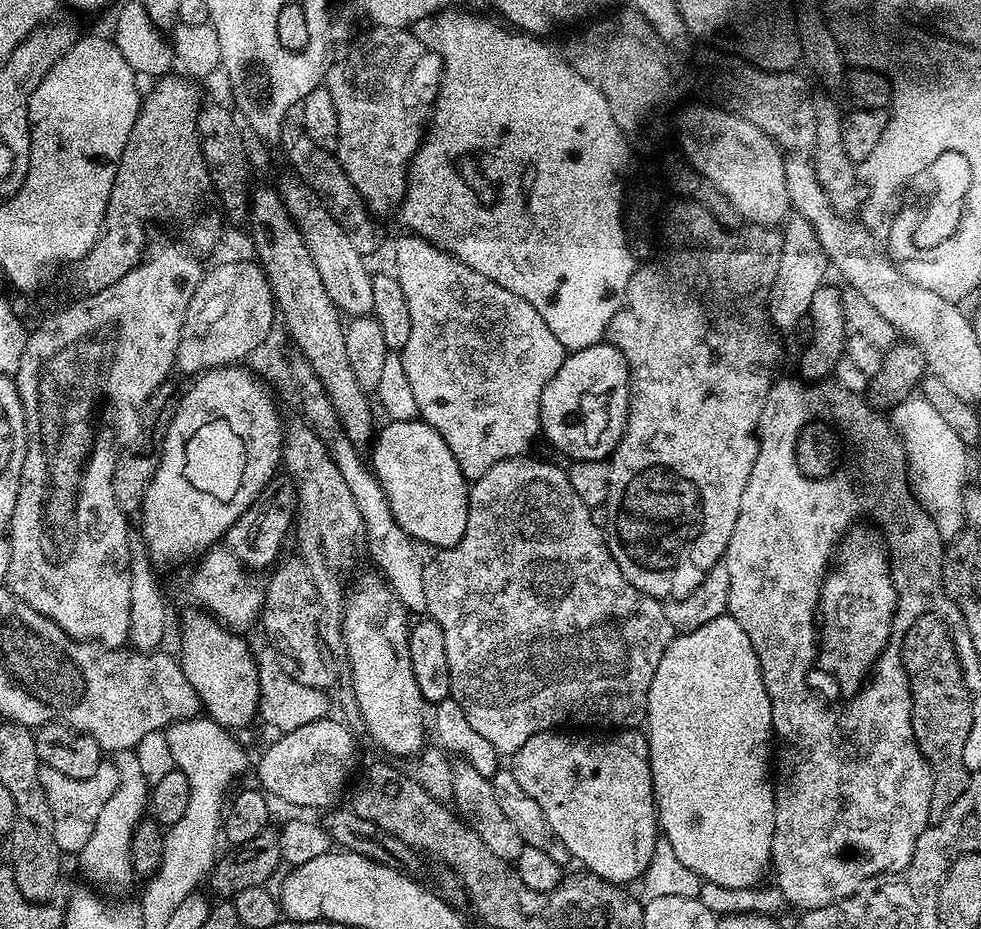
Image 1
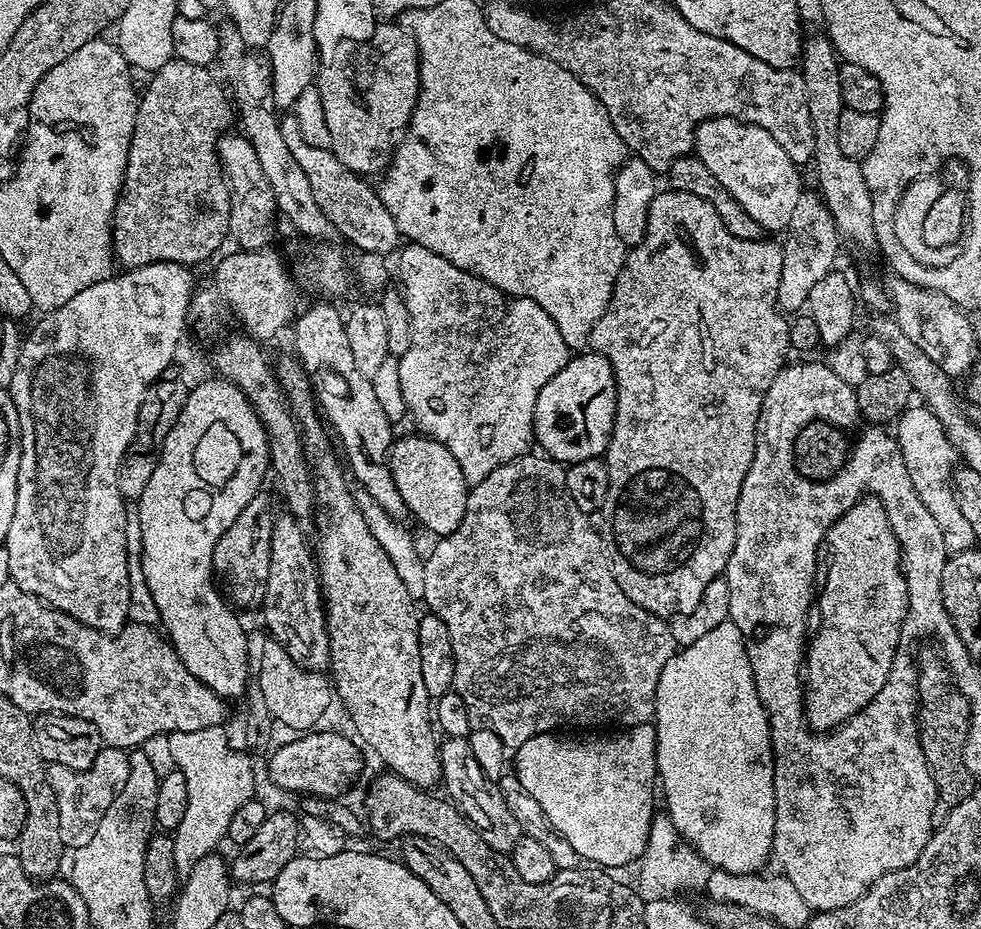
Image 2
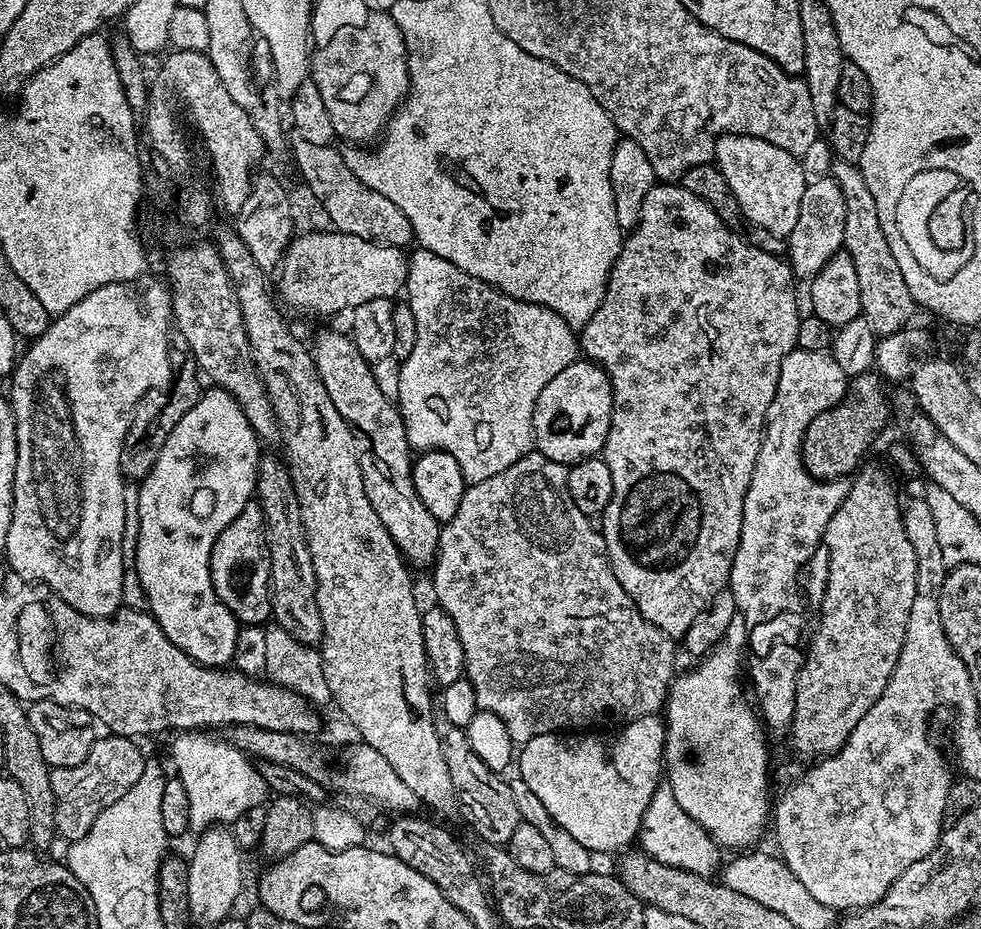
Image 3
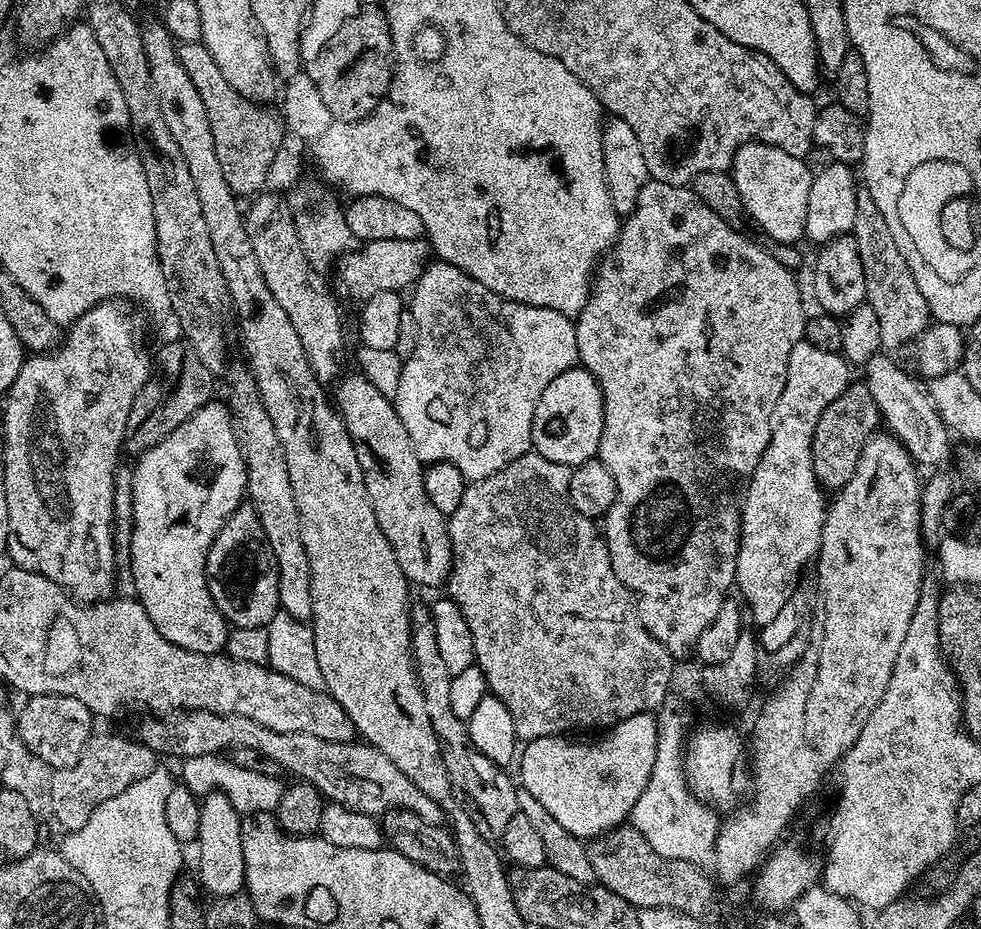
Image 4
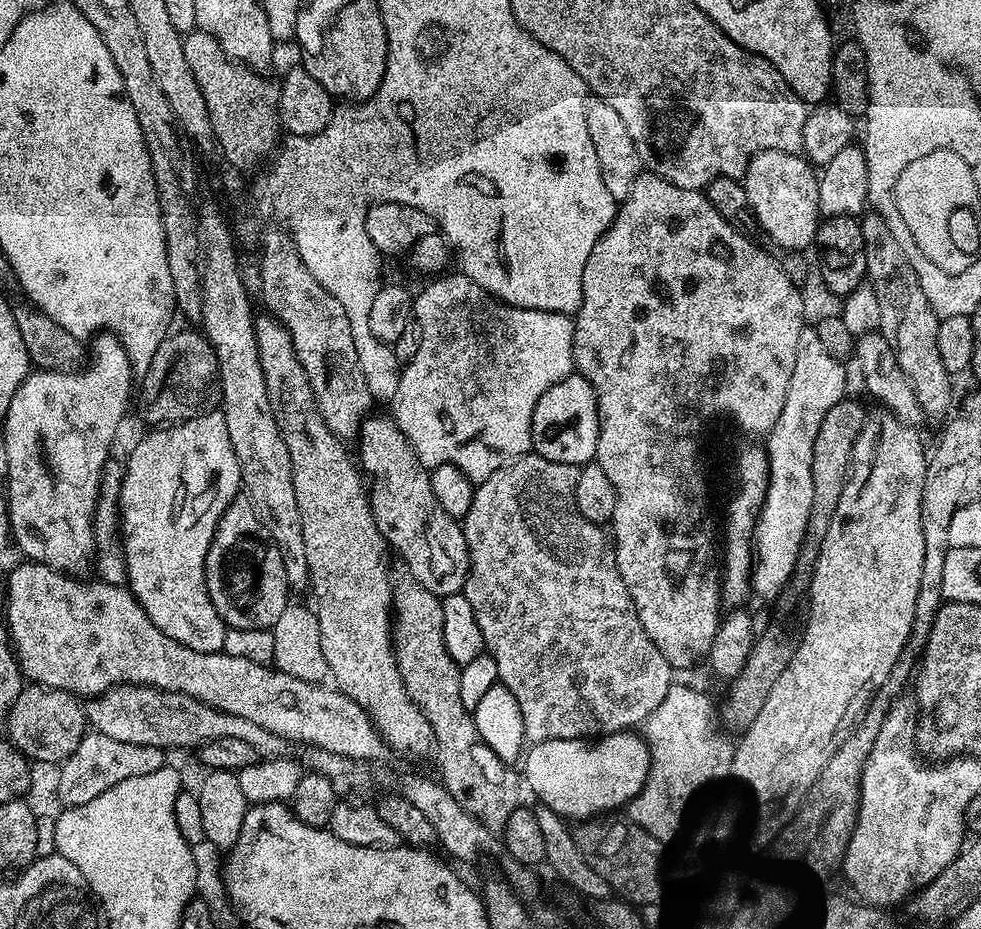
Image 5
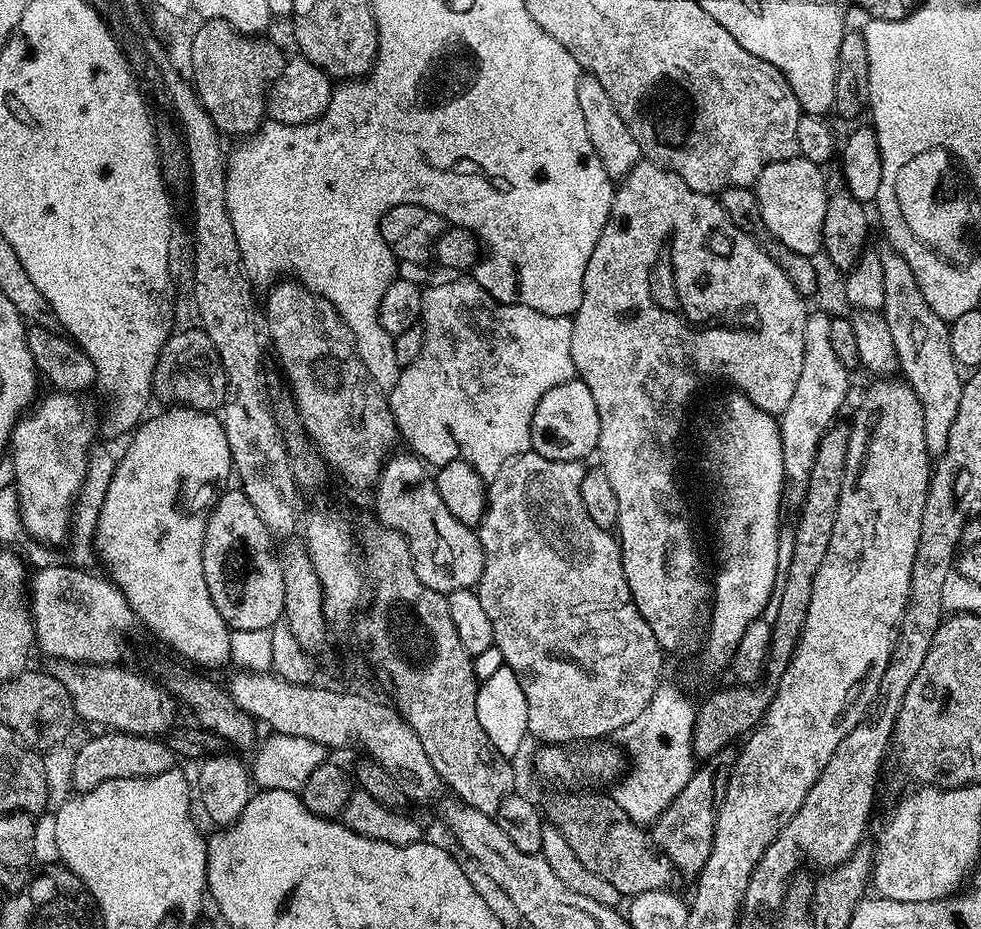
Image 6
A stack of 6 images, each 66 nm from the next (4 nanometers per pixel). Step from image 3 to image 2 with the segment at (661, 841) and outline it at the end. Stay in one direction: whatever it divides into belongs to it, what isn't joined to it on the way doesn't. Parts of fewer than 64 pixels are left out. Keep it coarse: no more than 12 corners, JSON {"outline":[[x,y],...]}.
{"outline":[[666,814],[639,857],[642,899],[703,889],[712,865]]}

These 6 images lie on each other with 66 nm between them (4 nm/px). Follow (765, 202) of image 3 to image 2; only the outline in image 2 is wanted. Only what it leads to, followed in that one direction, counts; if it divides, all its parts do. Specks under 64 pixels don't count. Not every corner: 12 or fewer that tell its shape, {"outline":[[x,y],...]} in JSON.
{"outline":[[729,116],[696,127],[694,154],[764,228],[783,233],[801,169]]}

